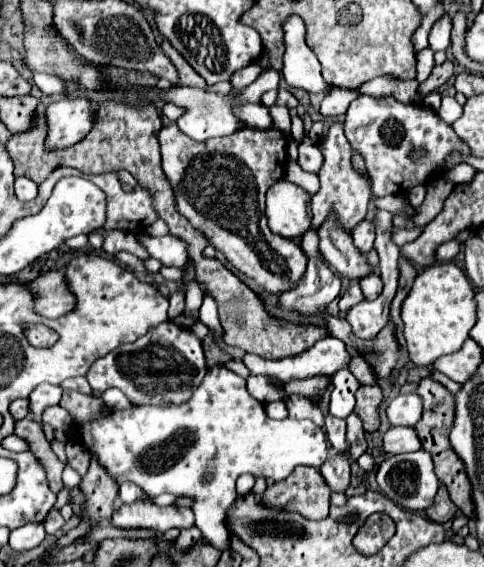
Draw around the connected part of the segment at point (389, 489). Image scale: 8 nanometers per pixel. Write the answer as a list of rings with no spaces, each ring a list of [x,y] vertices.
[[[418,449],[414,453],[400,453],[386,457],[378,469],[376,469],[376,481],[380,491],[392,499],[398,507],[412,509],[412,511],[424,511],[434,503],[434,495],[438,491],[438,477],[434,475],[432,457],[428,451]]]

